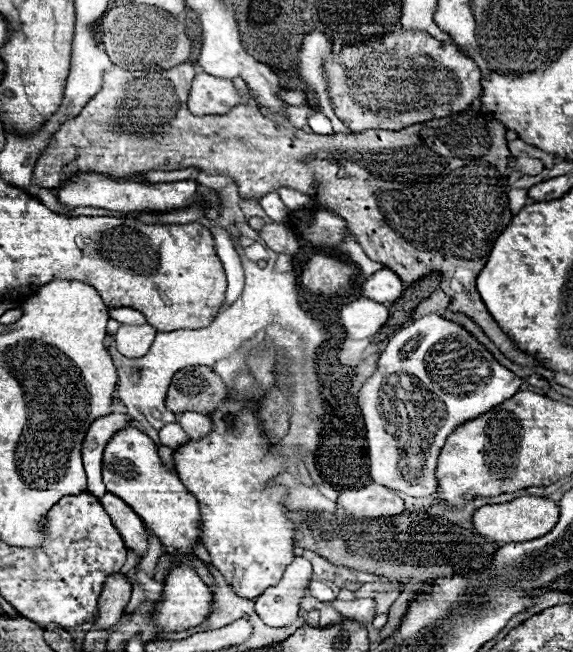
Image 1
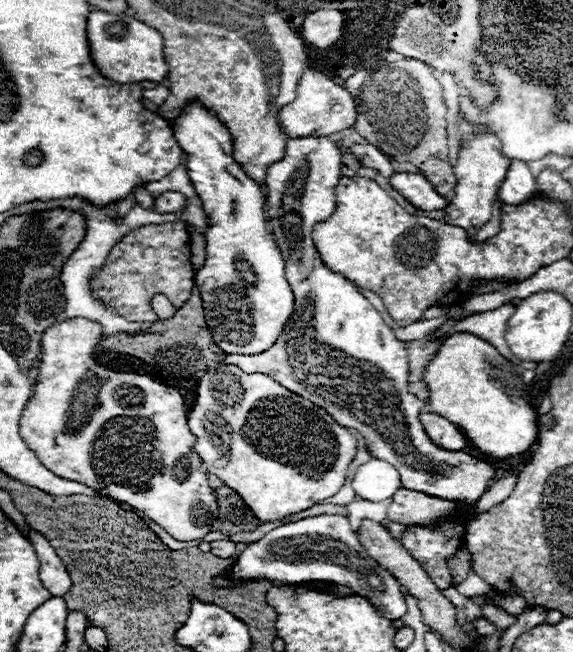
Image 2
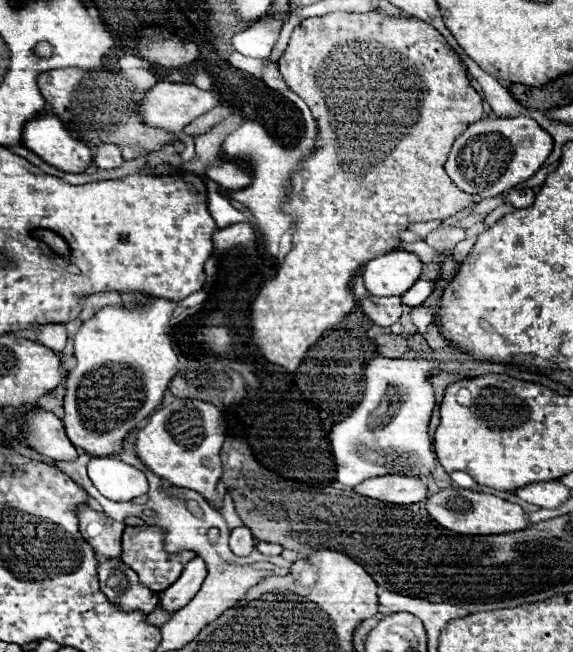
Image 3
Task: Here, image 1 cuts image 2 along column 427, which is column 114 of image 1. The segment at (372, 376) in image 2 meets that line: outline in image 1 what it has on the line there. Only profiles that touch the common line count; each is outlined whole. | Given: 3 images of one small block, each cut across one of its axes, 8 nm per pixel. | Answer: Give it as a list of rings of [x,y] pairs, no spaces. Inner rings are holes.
[[[128,424],[118,430],[104,448],[102,476],[106,490],[118,494],[132,510],[144,520],[146,528],[152,530],[166,546],[168,554],[194,556],[192,548],[200,540],[200,508],[198,502],[184,488],[180,478],[166,470],[158,456],[156,444],[138,428]]]

